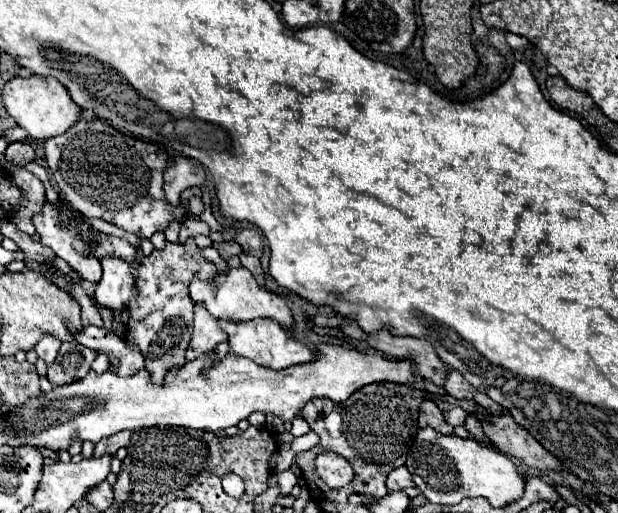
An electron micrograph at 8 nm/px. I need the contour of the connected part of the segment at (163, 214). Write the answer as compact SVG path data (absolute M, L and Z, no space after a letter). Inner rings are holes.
M80 119L76 125L72 125L66 133L58 137L50 137L44 143L46 149L46 161L50 167L50 173L62 191L66 203L80 211L86 217L100 217L128 233L134 233L138 239L150 239L156 231L166 231L170 221L180 221L190 211L186 207L170 207L164 191L162 191L162 175L166 171L166 157L168 153L158 149L152 143L146 143L142 139L124 135L116 131L110 123L102 119Z

